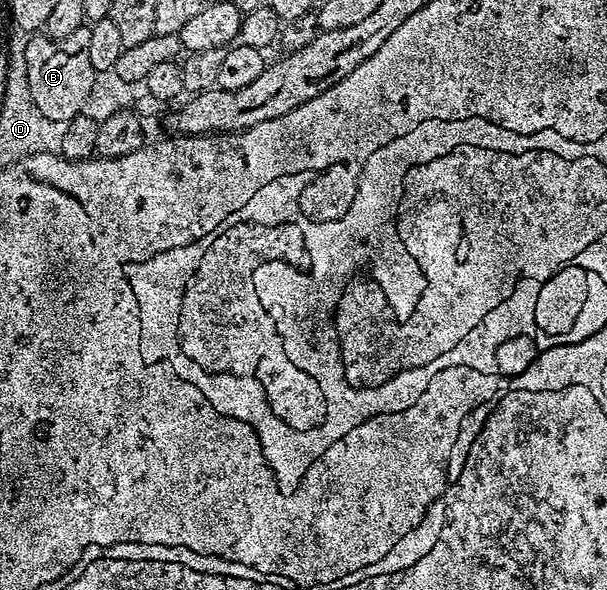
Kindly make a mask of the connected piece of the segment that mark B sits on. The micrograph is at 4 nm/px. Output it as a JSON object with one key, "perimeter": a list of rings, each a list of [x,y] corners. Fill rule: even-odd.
{"perimeter":[[[80,26],[66,37],[51,38],[40,33],[37,40],[28,47],[28,67],[31,76],[31,85],[36,103],[40,104],[41,111],[51,115],[53,119],[74,118],[81,114],[93,86],[96,71],[90,65],[90,33],[87,26]]]}

